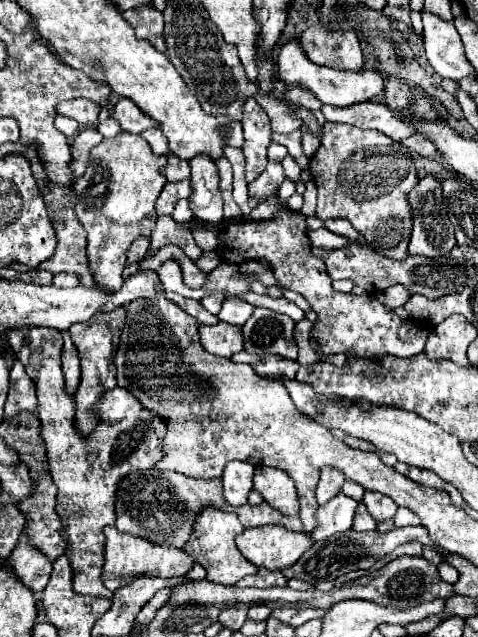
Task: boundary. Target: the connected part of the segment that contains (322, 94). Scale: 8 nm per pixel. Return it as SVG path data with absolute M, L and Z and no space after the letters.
M297 39L283 45L283 49L279 53L279 59L277 59L277 69L279 69L279 79L285 83L285 87L299 85L299 87L311 91L321 103L335 105L335 107L349 107L349 105L355 105L355 103L373 101L385 89L383 75L377 73L377 71L363 69L363 73L343 73L343 71L337 71L337 69L333 71L333 69L327 69L327 67L311 65L311 61L307 61L307 57L303 57L303 49L299 49Z

